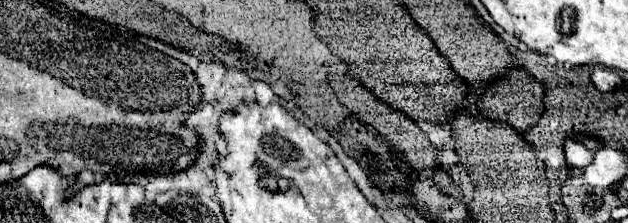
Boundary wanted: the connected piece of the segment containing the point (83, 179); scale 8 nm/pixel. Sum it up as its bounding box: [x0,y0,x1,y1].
[66,170,96,196]

